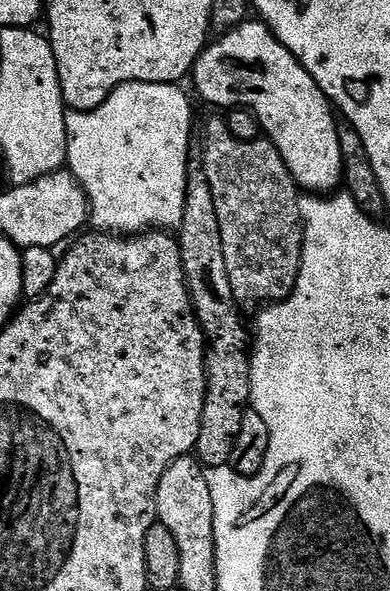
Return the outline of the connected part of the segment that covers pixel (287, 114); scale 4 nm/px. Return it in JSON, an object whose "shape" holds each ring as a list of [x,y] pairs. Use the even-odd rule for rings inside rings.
{"shape":[[[246,20],[233,30],[226,31],[215,44],[210,43],[197,59],[192,77],[207,78],[199,86],[203,99],[223,108],[247,108],[265,130],[266,139],[283,157],[298,187],[309,194],[329,194],[343,180],[342,148],[339,147],[337,118],[334,107],[301,63],[293,66],[293,53],[259,20]]]}

